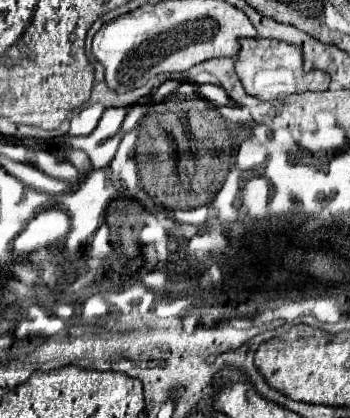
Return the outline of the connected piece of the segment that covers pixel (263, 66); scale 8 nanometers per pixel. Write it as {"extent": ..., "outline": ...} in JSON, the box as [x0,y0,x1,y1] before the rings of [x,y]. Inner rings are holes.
{"extent":[235,38,331,100],"outline":[[[241,38],[239,40],[239,54],[235,60],[235,74],[239,76],[245,92],[259,100],[275,100],[279,96],[289,96],[293,92],[307,92],[307,90],[327,90],[331,80],[327,72],[321,70],[303,70],[301,50],[293,48],[285,42],[277,40],[259,40],[259,38]]]}

